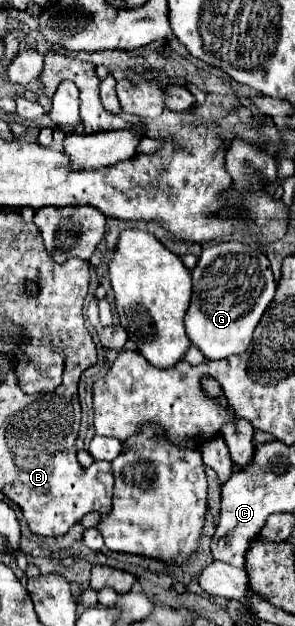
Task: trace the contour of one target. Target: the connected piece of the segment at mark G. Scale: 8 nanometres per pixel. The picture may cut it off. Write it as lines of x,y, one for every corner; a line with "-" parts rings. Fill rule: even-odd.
220,242
204,248
192,270
192,302
186,312
186,334
208,360
242,354
252,342
252,332
274,298
276,282
264,252
240,242

